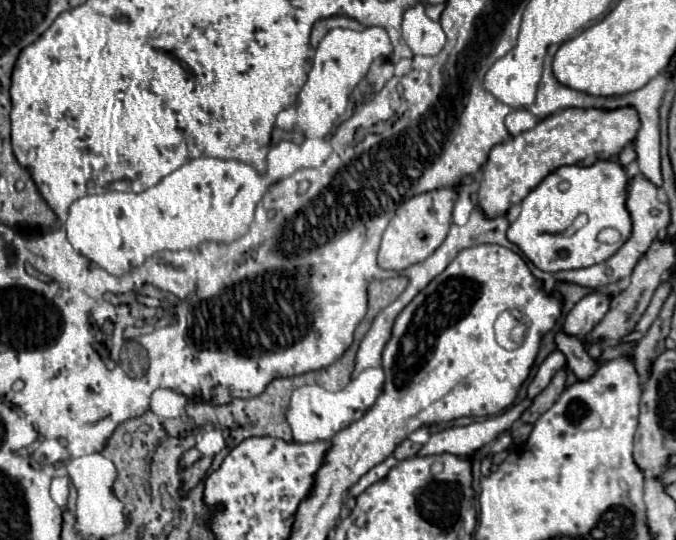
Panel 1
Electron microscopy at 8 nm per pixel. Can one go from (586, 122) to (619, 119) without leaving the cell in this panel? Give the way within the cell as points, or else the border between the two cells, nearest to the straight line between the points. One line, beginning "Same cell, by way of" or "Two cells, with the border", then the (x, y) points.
Same cell, by way of (602, 116)

